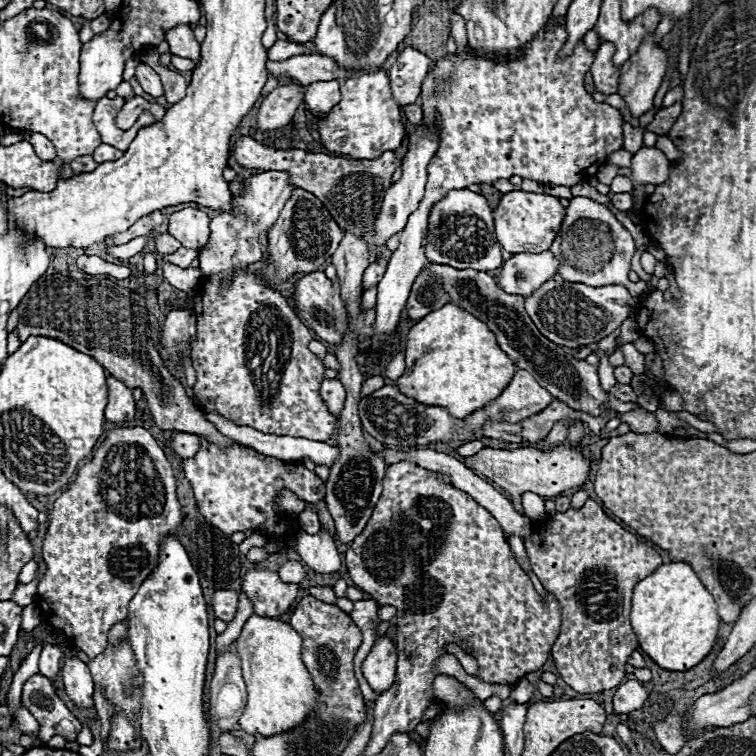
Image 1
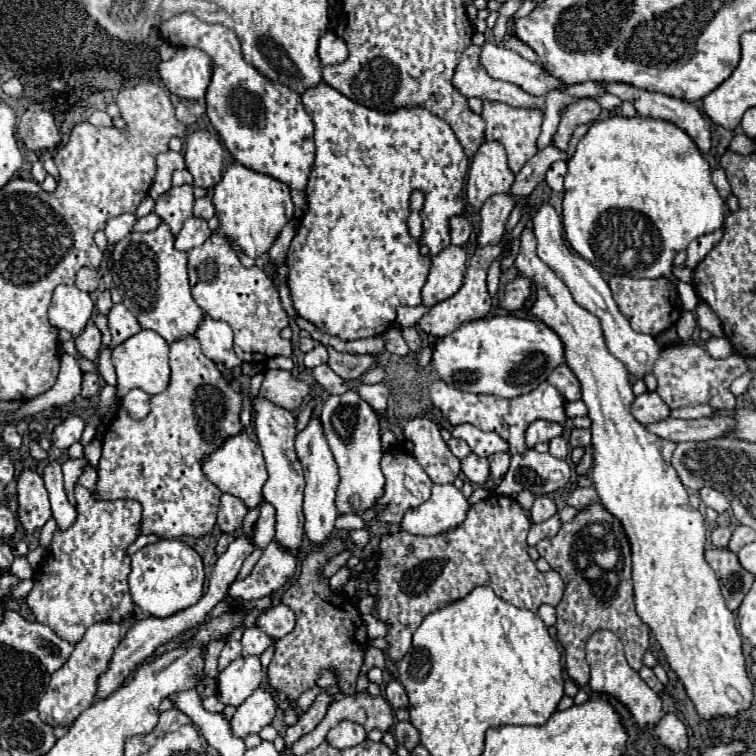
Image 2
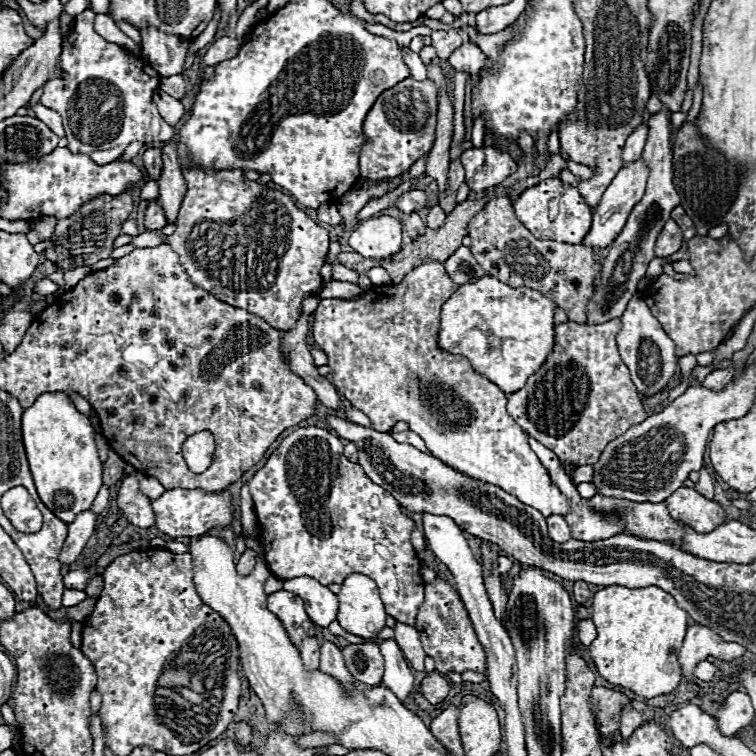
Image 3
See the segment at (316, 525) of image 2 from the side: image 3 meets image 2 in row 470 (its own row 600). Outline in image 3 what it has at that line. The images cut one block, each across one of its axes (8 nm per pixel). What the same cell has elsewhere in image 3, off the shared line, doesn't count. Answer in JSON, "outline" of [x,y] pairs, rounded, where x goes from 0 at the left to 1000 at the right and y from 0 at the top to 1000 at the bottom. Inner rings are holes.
{"outline":[[[405,762],[384,765],[384,767],[376,767],[376,780],[384,780],[402,794],[405,810],[418,828],[431,831],[437,823],[444,820],[447,791],[421,767],[405,765]]]}

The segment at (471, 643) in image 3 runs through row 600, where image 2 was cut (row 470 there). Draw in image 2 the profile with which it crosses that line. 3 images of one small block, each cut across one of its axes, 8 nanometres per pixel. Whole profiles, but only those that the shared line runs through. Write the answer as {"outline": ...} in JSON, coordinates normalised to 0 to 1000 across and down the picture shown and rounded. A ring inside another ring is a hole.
{"outline":[[[545,553],[534,563],[534,577],[548,587],[548,606],[574,640],[593,640],[608,627],[608,608],[595,598],[579,563],[566,553]]]}

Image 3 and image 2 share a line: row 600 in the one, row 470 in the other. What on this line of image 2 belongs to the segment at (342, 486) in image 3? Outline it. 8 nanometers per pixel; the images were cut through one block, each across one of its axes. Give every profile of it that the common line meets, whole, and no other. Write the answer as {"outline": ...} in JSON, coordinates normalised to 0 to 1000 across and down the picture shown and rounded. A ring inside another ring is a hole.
{"outline":[[[529,593],[508,598],[505,624],[511,630],[511,646],[508,646],[508,656],[505,656],[505,661],[500,661],[500,667],[511,667],[513,672],[500,680],[500,688],[516,690],[516,693],[529,693],[529,688],[540,672],[556,669],[558,664],[563,664],[569,659],[571,638],[563,630],[563,624],[556,619],[556,614],[548,608],[548,603],[542,603],[540,598],[534,598]]]}

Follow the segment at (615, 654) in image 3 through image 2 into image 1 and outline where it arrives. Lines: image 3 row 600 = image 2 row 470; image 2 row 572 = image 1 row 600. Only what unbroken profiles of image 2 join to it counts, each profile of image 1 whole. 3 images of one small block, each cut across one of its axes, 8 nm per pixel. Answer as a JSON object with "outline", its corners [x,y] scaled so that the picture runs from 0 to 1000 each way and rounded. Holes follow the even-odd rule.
{"outline":[[[886,743],[841,772],[833,820],[849,860],[870,881],[881,886],[913,886],[944,854],[952,825],[947,804],[944,788],[931,778],[918,754],[905,743]]]}

